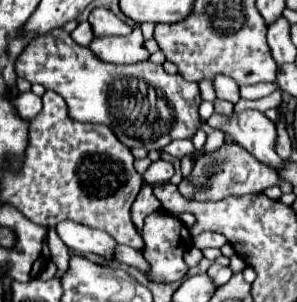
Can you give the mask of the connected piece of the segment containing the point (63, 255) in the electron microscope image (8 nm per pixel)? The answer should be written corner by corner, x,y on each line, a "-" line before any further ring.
54,227
48,231
48,247
50,247
52,261
58,265
58,273
56,273
56,277
62,277
64,271
68,269
70,255
68,255
68,247
62,243
62,239
58,237
58,233
56,233

